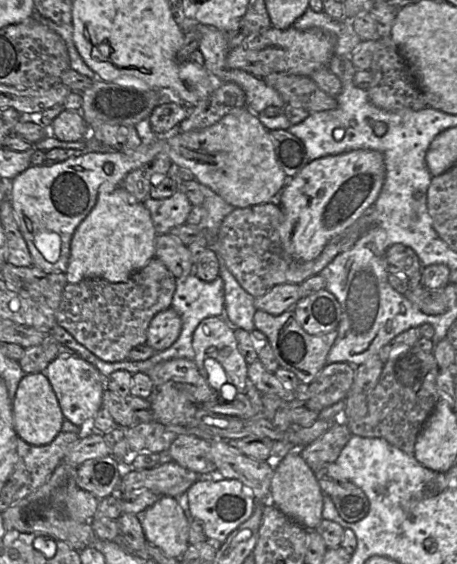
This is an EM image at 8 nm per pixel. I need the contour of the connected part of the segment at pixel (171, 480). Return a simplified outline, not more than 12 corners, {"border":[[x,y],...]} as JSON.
{"border":[[172,460],[121,477],[116,493],[176,499],[198,480]]}

